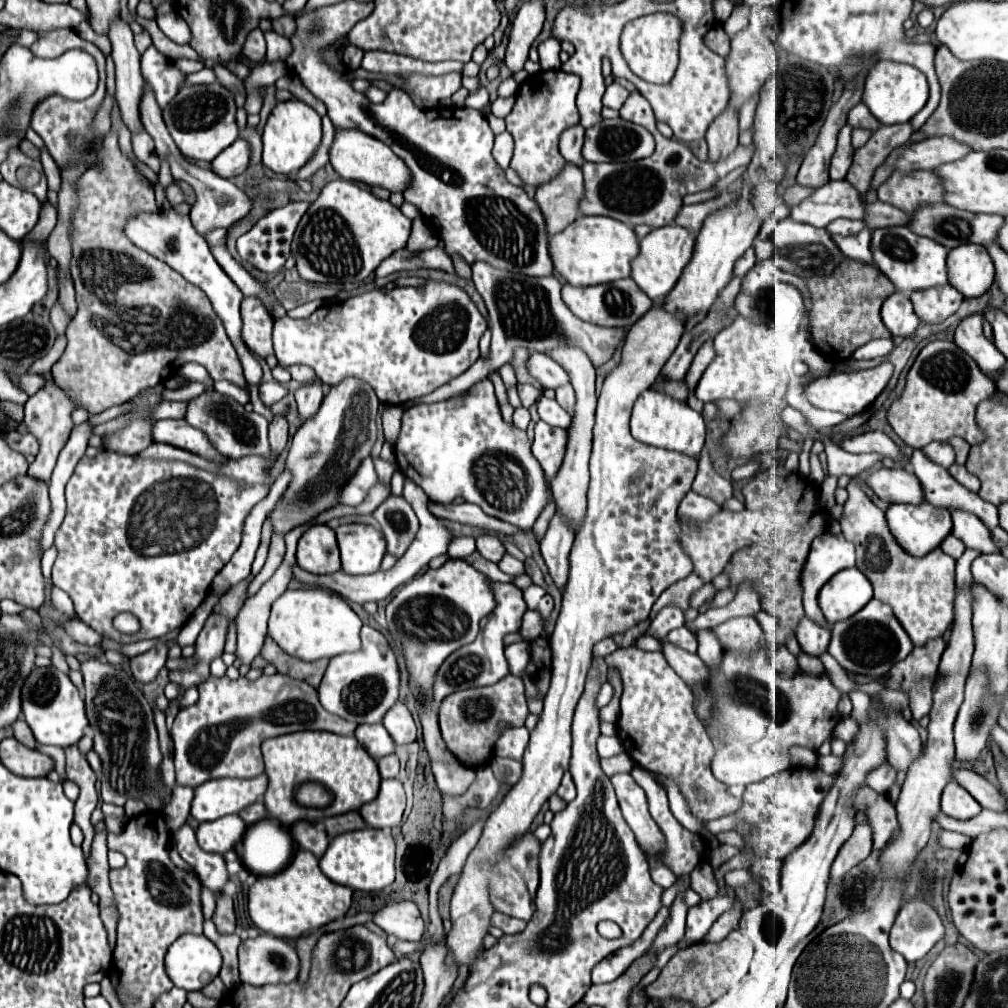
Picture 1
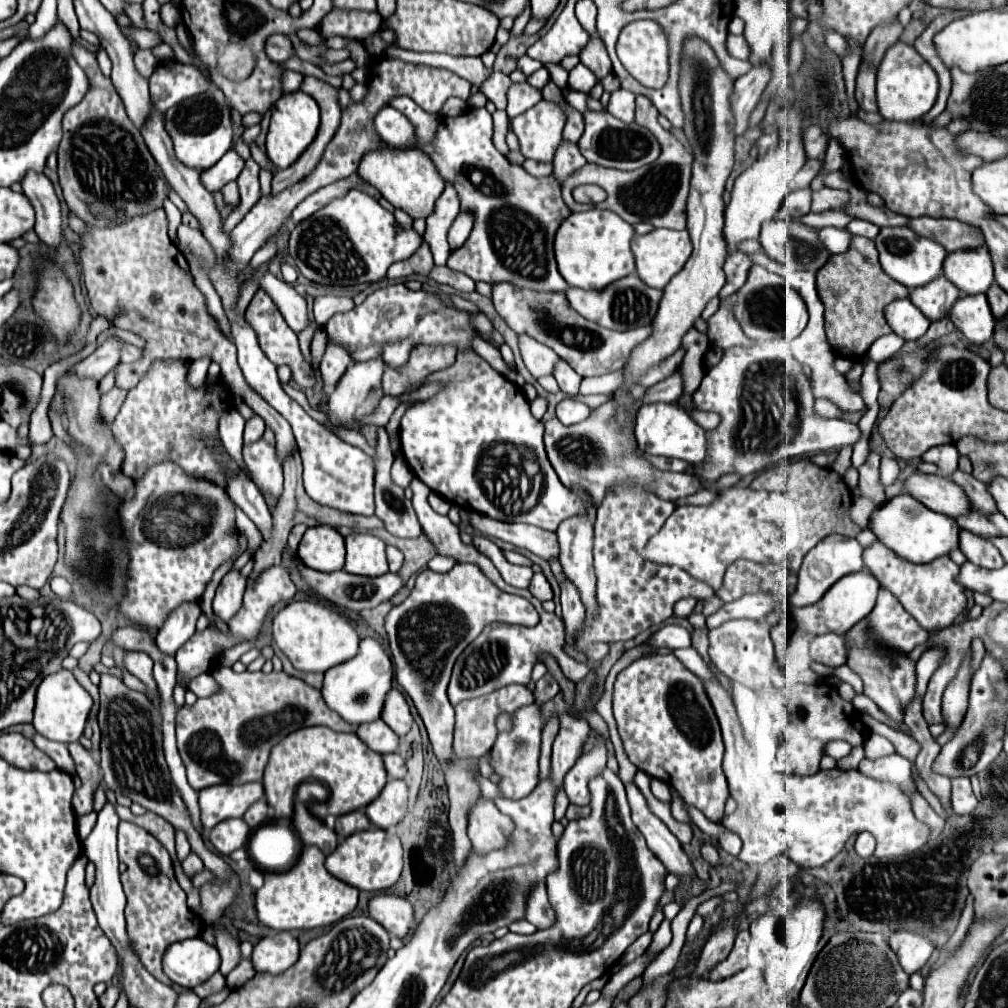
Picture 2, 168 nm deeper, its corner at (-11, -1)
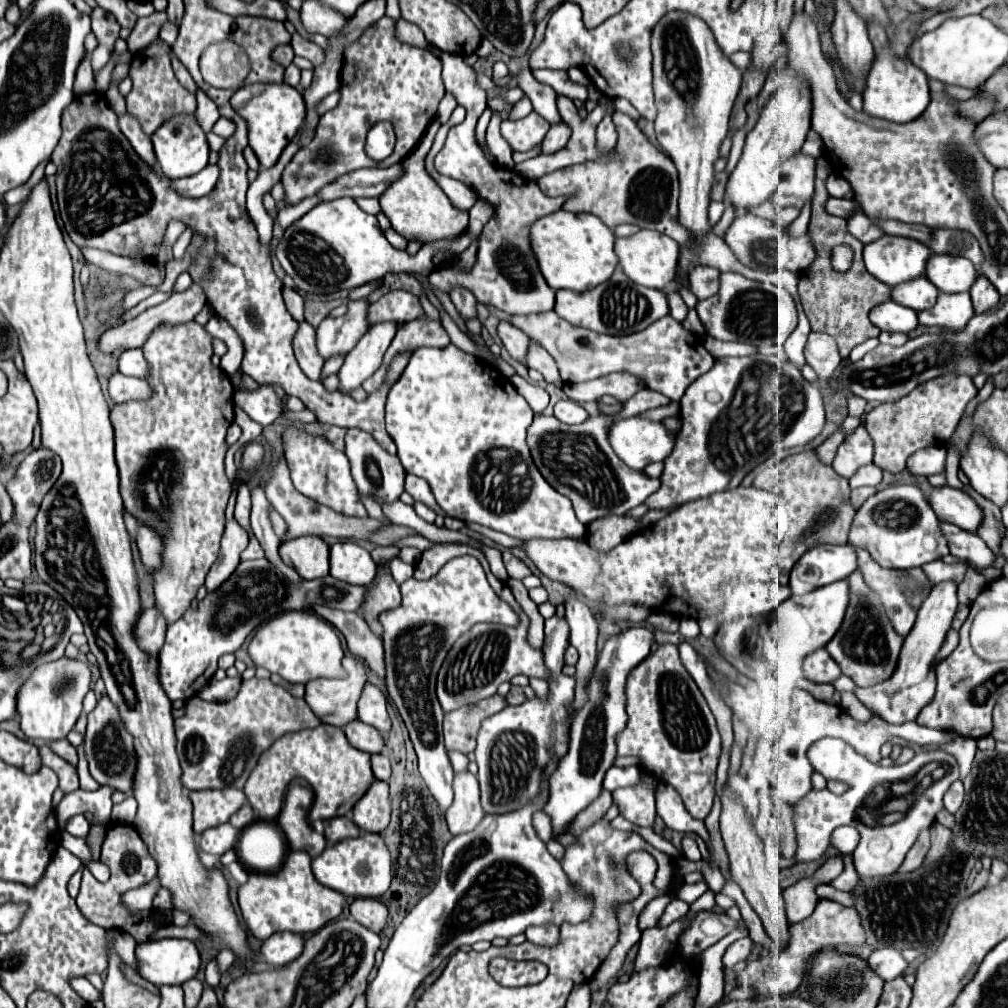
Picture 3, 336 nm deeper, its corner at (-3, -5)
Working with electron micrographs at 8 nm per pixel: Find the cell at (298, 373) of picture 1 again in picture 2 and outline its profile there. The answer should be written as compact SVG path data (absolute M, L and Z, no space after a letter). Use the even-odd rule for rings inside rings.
M317 326L310 346L311 354L316 360L321 360L323 352L325 352L325 344L327 344L325 342L325 330L321 330L321 326Z

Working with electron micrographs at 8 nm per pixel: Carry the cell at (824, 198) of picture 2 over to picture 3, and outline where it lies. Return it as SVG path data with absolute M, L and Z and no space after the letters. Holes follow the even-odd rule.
M829 198L829 200L827 200L827 204L825 204L825 210L827 210L827 214L833 214L833 216L847 216L855 206L857 206L857 202L855 202L855 200Z

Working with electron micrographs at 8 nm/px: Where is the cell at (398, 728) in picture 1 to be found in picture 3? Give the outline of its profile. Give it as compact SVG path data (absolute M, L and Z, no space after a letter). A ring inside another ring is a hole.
M367 684L363 694L361 694L359 720L365 722L365 724L375 726L381 734L387 734L391 730L391 718L387 714L387 698L373 684Z

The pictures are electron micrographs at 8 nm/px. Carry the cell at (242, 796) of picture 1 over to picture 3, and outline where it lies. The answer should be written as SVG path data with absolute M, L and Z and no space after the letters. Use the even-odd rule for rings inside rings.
M197 790L189 792L193 802L193 830L201 834L207 828L229 822L229 818L247 802L243 790Z

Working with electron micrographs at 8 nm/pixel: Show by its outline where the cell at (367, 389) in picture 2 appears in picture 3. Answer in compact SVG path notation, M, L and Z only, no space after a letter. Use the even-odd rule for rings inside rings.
M383 322L371 326L365 332L365 336L351 350L351 354L345 356L345 362L337 374L341 394L349 396L355 388L359 388L369 376L373 376L379 370L383 362L383 354L389 348L395 332L397 326L383 324Z

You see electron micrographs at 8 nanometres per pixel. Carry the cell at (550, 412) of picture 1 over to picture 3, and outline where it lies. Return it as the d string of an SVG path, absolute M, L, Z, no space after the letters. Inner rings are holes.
M561 400L555 404L555 418L559 418L565 424L579 424L587 418L589 414L585 408L573 400Z

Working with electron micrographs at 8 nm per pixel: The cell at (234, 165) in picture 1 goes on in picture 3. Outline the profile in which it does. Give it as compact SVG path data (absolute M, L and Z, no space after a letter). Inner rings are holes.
M211 164L201 174L195 174L193 178L181 178L173 182L173 188L179 190L179 194L185 194L189 198L201 198L207 196L219 180L219 166Z

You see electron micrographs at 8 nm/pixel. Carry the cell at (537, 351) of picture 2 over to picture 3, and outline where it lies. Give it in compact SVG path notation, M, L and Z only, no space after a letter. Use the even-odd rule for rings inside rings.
M501 322L499 328L499 338L503 340L503 346L507 348L507 352L511 354L513 360L517 360L519 364L527 366L527 352L529 352L529 336L523 334L521 330L517 330L515 326L511 326L509 322Z

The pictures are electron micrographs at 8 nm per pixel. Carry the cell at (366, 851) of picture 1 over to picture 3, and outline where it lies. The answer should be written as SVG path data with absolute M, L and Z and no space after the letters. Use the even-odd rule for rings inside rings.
M361 832L357 838L347 838L327 846L325 852L313 860L313 874L321 884L345 896L377 898L387 892L393 880L393 862L381 834Z

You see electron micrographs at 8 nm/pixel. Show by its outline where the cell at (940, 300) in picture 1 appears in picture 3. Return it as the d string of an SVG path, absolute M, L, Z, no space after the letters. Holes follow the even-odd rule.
M925 276L917 278L917 282L907 282L905 286L893 286L893 302L907 306L915 312L929 310L937 302L939 290Z

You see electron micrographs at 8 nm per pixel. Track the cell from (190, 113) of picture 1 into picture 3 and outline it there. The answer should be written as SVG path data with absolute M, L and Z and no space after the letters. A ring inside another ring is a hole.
M195 114L171 116L169 120L165 120L165 124L161 124L157 128L157 132L151 136L151 140L153 140L153 146L155 146L155 154L157 154L161 172L171 180L193 176L209 164L209 152L211 150L209 150L209 144L207 144L207 134L199 126Z

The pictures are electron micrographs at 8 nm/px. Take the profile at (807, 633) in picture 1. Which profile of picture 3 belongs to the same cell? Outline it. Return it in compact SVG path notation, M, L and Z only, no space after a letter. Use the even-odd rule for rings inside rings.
M819 648L819 650L815 650L815 652L805 656L805 660L803 660L803 674L805 674L805 678L809 678L813 682L829 684L835 678L839 678L841 670L839 670L837 662L833 662L829 652L825 648Z

